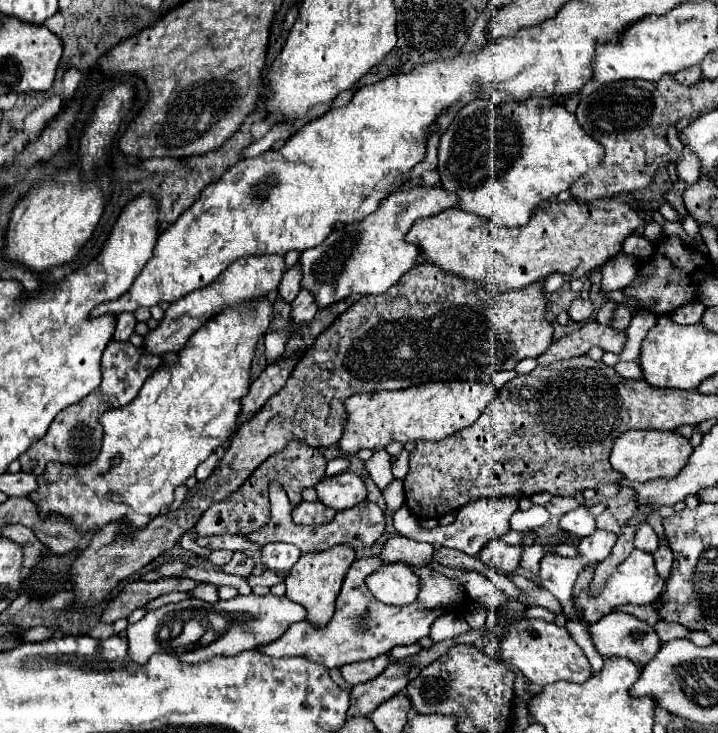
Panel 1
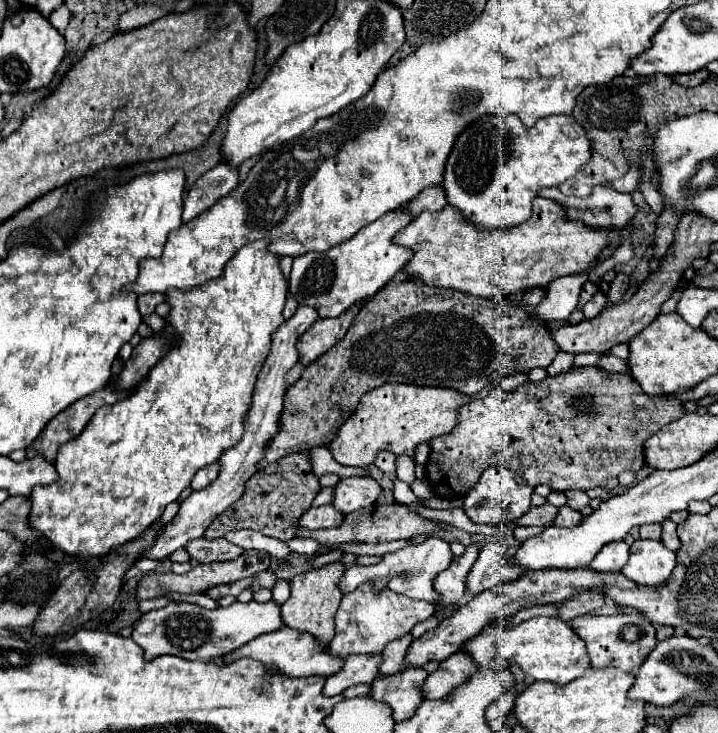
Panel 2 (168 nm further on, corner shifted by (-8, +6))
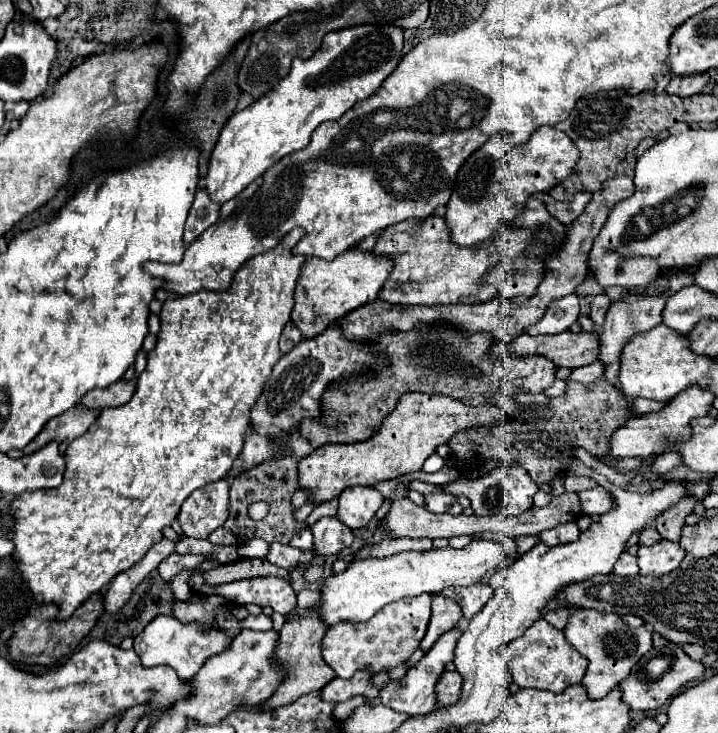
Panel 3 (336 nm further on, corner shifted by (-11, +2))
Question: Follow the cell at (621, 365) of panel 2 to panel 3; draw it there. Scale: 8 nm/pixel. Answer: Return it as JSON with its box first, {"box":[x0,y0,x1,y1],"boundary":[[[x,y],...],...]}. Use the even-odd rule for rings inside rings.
{"box":[569,360,605,384],"boundary":[[[597,360],[597,362],[593,362],[593,364],[585,366],[585,368],[573,370],[571,376],[569,376],[569,380],[577,380],[581,384],[591,384],[591,382],[599,380],[603,374],[605,374],[605,366],[603,366],[603,362]]]}

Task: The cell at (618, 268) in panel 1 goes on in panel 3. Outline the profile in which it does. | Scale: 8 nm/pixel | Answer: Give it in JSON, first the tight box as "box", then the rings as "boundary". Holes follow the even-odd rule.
{"box":[599,292,667,384],"boundary":[[[627,292],[619,302],[613,302],[609,312],[607,312],[607,318],[605,318],[605,324],[599,332],[599,360],[605,364],[605,376],[603,380],[611,382],[611,384],[617,384],[617,376],[619,376],[619,366],[621,366],[621,352],[625,348],[625,344],[629,342],[631,336],[639,334],[639,332],[647,332],[651,330],[653,326],[661,324],[661,312],[663,312],[663,306],[665,306],[665,300],[667,296],[661,296],[661,302],[655,302],[655,298],[647,296],[647,294],[637,294],[637,292]]]}

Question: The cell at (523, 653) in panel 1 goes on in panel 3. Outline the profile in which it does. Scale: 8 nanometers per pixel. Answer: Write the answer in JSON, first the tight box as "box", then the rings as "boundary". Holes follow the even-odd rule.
{"box":[499,618,587,692],"boundary":[[[543,618],[533,622],[523,636],[503,644],[499,648],[499,654],[507,660],[507,666],[511,668],[513,682],[519,688],[539,688],[539,690],[551,690],[551,692],[563,692],[571,684],[583,682],[585,670],[587,670],[587,658],[583,658],[567,640],[565,634],[549,626]]]}

